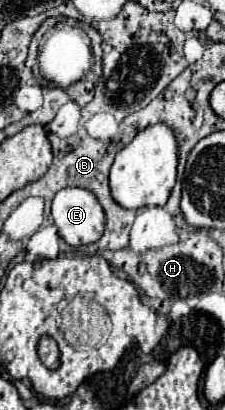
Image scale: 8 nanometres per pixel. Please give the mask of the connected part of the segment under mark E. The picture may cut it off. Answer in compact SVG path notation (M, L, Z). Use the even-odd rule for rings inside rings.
M68 187L56 193L52 201L52 219L54 225L58 227L58 235L68 243L68 245L88 245L100 239L104 231L104 209L96 201L96 195L84 187Z

